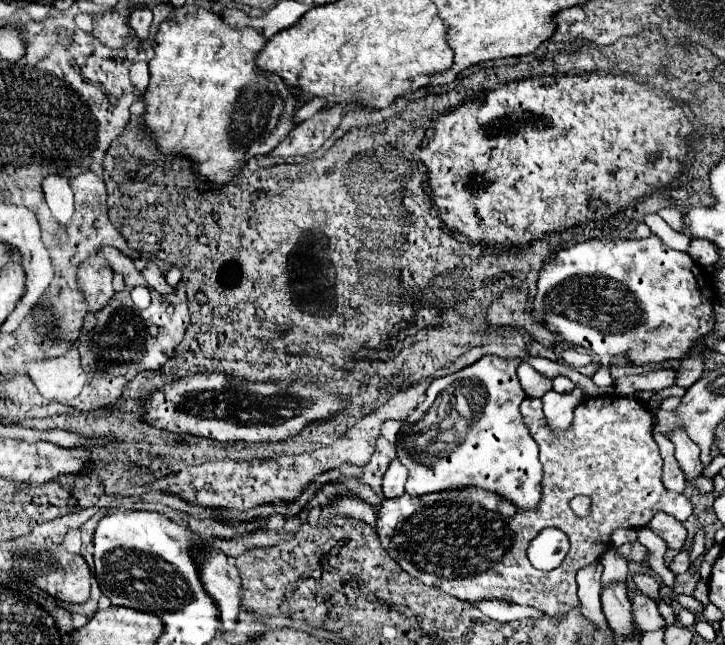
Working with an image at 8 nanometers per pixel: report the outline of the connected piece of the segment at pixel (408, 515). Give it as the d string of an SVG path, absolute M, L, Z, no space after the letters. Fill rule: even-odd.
M617 394L605 398L585 398L575 410L573 424L567 428L567 432L561 434L551 432L551 428L547 426L539 398L525 398L521 402L521 414L533 440L539 444L539 452L541 452L539 458L545 472L543 498L539 510L521 512L519 508L513 508L513 504L509 504L505 498L477 488L437 492L425 496L403 494L399 498L381 502L379 516L377 516L377 534L383 548L389 552L389 556L409 576L421 580L427 586L435 586L445 594L465 602L477 602L489 598L501 600L503 596L509 596L513 604L533 606L543 610L547 616L561 618L579 604L577 584L575 584L577 570L597 562L603 556L603 552L611 548L609 540L615 530L643 528L659 510L685 522L693 508L683 494L669 492L661 482L663 458L659 454L657 442L653 440L653 414L643 402L635 398L617 396ZM575 496L587 496L591 500L591 510L583 518L579 518L569 506L569 502ZM547 526L563 530L569 536L571 550L559 568L551 572L541 572L531 566L529 558L525 556L525 550L529 542Z

